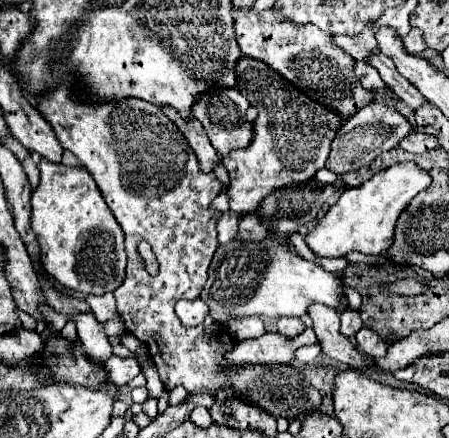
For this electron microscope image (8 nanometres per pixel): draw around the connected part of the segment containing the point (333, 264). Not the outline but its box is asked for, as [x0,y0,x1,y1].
[316,258,348,274]

